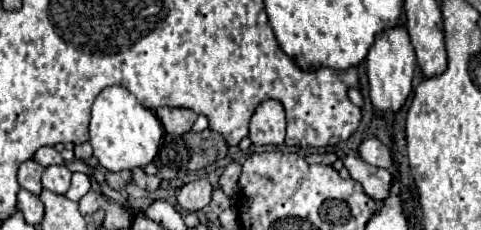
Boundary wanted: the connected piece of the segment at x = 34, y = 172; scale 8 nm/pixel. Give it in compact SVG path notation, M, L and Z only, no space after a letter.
M27 160L19 166L19 174L17 174L17 180L21 184L21 188L29 190L31 194L41 194L43 186L41 186L41 176L43 176L43 166L39 166L35 160Z

